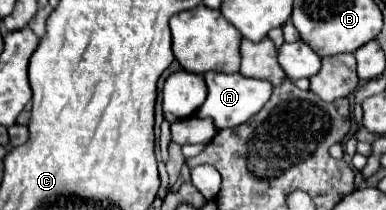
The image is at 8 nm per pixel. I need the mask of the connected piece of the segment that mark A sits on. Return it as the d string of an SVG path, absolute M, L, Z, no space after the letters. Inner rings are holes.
M206 72L206 86L208 86L208 98L206 102L198 108L196 116L198 118L212 118L216 122L216 128L236 128L244 124L248 118L258 114L264 104L268 102L272 94L272 84L266 80L258 78L246 78L240 72L236 74L222 74L222 72Z

